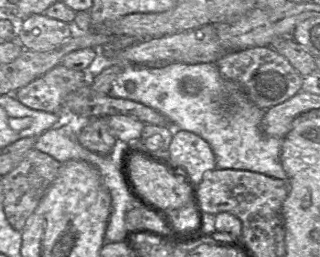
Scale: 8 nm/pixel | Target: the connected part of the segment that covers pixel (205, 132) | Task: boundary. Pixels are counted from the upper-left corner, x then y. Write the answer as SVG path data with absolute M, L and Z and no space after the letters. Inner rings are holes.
M99 50L101 65L119 65L122 68L109 95L142 103L166 116L174 129L199 135L210 145L217 169L247 170L287 180L280 160L283 138L270 137L262 132L260 125L265 110L255 105L235 82L222 76L216 63L178 62L150 68L124 59L121 57L121 50ZM186 78L199 83L200 90L196 95L182 92L182 82Z

